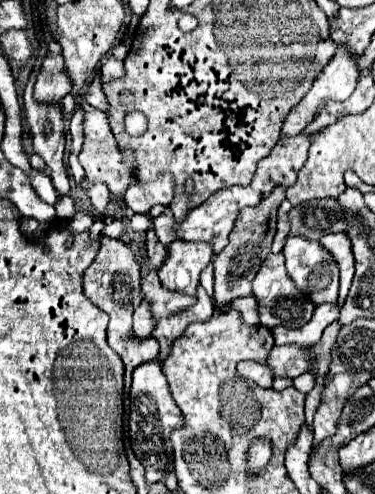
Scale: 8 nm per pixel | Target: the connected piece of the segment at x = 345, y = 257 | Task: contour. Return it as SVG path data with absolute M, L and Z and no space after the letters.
M332 233L332 235L320 237L318 243L328 253L332 253L332 257L338 263L338 269L340 269L340 293L338 293L336 305L338 305L338 309L342 309L344 299L348 295L348 289L350 289L350 283L352 283L352 277L354 277L354 257L352 257L352 249L348 245L348 239L344 239L342 233Z

